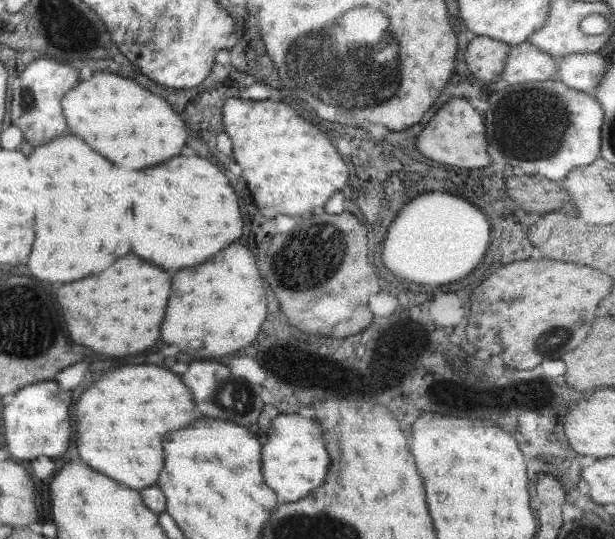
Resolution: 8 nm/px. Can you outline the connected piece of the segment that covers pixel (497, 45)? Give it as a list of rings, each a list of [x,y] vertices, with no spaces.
[[[472,36],[465,49],[465,66],[469,73],[483,83],[499,81],[505,68],[510,46],[485,36]]]

